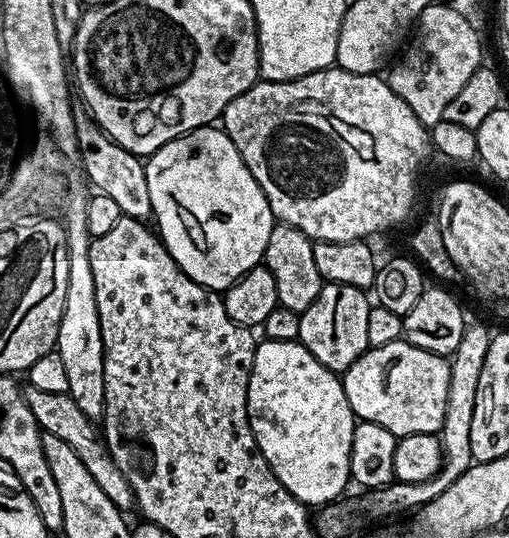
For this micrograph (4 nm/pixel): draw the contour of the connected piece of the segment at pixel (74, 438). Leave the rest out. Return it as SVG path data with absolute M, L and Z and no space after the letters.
M30 386L23 391L23 399L29 405L40 428L46 434L61 437L61 441L65 441L65 445L69 445L69 449L73 449L73 453L81 457L81 465L89 469L93 481L101 485L105 497L109 497L109 501L113 501L113 505L117 505L120 511L130 512L129 509L132 510L135 507L133 489L129 489L129 481L125 473L117 469L117 461L113 461L113 457L108 453L104 440L101 438L100 428L89 417L85 417L81 409L77 409L77 401L73 401L68 394L44 393L41 389L33 389Z

